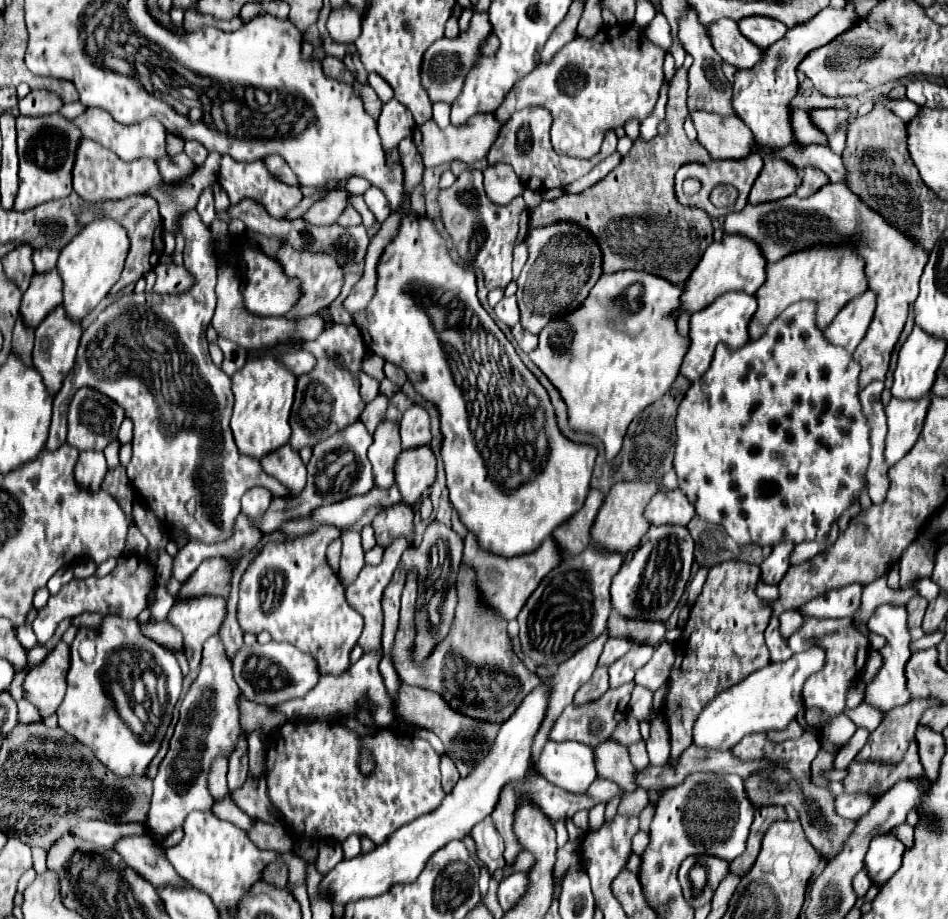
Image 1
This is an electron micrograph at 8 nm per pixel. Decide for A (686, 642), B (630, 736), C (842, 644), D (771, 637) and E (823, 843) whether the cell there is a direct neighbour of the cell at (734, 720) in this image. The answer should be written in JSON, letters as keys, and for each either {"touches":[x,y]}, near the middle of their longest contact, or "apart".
{"A":{"touches":[719,693]},"B":"apart","C":{"touches":[821,648]},"D":{"touches":[784,660]},"E":{"touches":[747,735]}}

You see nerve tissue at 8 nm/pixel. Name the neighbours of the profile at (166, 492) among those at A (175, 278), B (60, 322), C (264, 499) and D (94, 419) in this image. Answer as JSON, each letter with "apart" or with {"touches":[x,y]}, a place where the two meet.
{"A":{"touches":[178,292]},"B":{"touches":[72,366]},"C":{"touches":[250,490]},"D":{"touches":[95,390]}}

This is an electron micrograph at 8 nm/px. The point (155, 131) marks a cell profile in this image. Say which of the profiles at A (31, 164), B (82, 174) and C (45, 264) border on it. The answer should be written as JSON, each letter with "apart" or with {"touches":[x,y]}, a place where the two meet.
{"A":{"touches":[79,128]},"B":{"touches":[115,153]},"C":"apart"}

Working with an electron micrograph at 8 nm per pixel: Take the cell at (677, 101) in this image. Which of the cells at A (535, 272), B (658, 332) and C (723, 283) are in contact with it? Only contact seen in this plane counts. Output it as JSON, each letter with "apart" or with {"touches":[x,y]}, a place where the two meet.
{"A":{"touches":[581,226]},"B":{"touches":[648,273]},"C":{"touches":[698,263]}}

